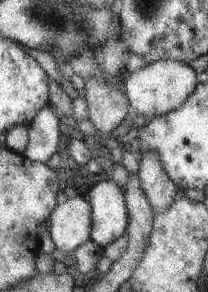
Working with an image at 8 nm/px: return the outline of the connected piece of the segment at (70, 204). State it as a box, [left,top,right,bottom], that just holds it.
[49,198,92,252]

